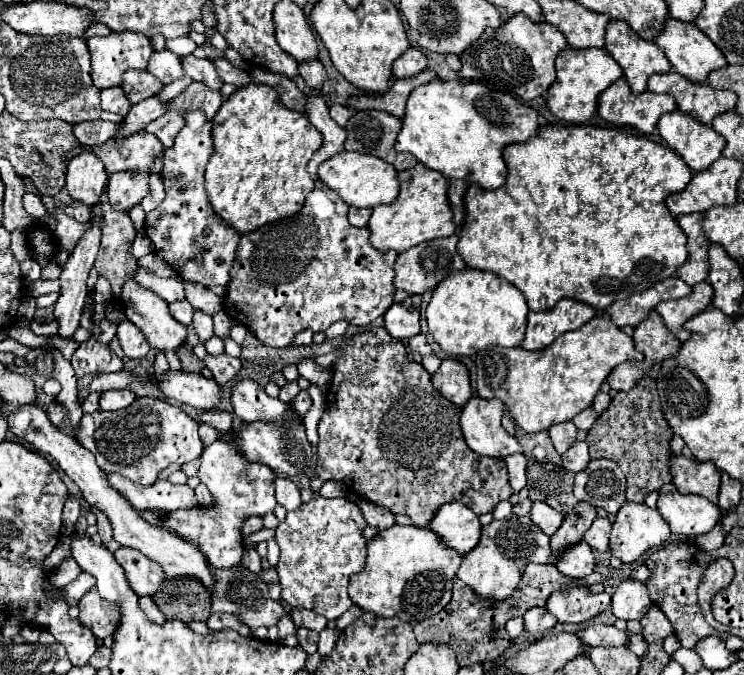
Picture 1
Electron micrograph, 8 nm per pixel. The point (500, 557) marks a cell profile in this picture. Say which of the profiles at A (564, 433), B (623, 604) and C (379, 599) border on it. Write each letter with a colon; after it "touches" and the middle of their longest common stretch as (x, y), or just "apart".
A: apart
B: apart
C: touches (459, 566)

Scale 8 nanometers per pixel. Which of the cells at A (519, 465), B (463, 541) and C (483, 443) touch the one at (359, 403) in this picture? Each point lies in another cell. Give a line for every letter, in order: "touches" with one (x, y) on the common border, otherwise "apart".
A: touches (508, 476)
B: touches (450, 502)
C: touches (469, 446)

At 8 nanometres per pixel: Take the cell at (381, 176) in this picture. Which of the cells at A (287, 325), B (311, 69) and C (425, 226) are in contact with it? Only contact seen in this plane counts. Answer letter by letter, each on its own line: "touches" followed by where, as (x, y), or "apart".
A: touches (334, 191)
B: apart
C: touches (397, 195)

